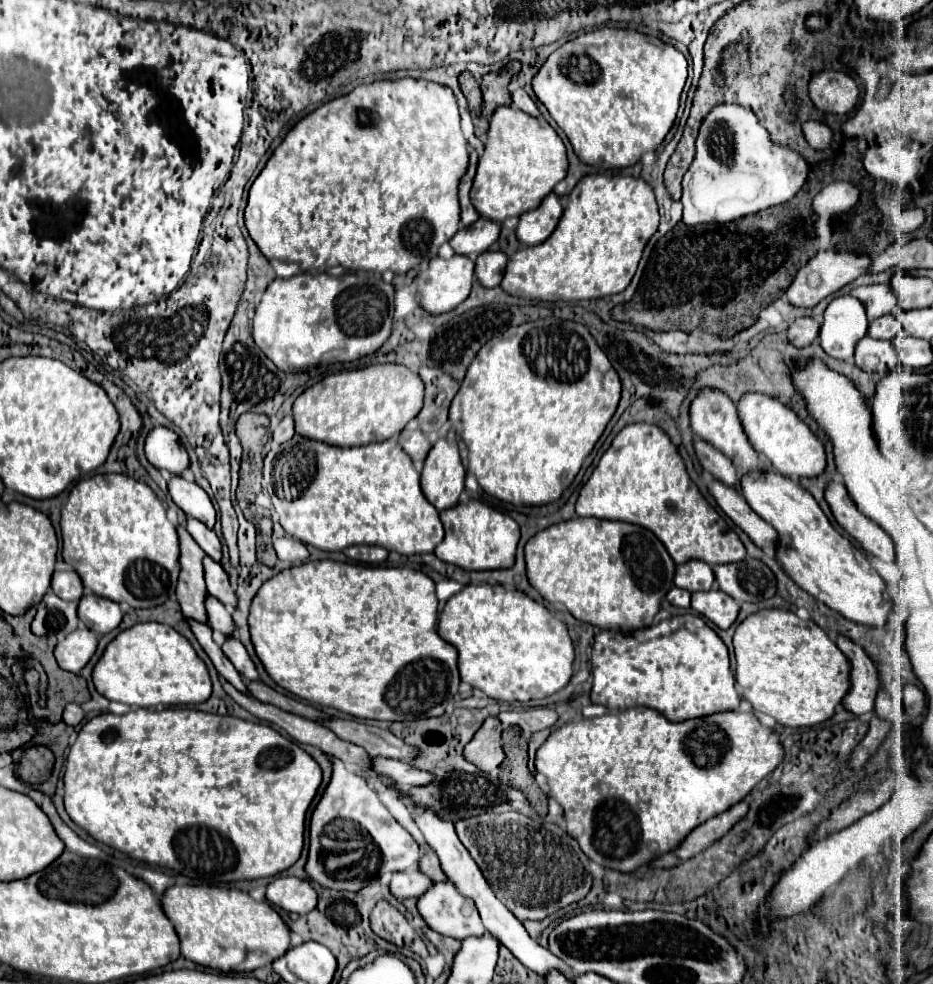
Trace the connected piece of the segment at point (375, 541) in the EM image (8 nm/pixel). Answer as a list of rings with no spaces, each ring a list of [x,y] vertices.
[[[294,435],[282,445],[282,453],[278,457],[276,451],[270,451],[264,459],[262,485],[272,497],[284,531],[302,543],[324,551],[342,551],[348,545],[380,545],[402,555],[416,555],[432,553],[444,539],[438,509],[424,497],[420,489],[420,473],[414,469],[412,459],[396,443],[396,439],[342,449]]]

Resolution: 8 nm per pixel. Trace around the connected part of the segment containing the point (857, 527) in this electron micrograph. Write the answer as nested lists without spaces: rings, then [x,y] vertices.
[[[834,481],[826,489],[826,501],[836,517],[836,521],[872,555],[882,561],[896,561],[896,547],[892,537],[878,527],[872,519],[864,517],[856,503],[850,499],[844,483]]]

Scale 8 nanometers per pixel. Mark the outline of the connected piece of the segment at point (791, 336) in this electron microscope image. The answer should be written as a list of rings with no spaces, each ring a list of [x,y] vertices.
[[[802,317],[802,319],[796,319],[788,331],[786,331],[786,337],[788,341],[796,347],[796,349],[802,349],[802,347],[808,347],[814,343],[814,339],[818,337],[818,323],[810,317]]]

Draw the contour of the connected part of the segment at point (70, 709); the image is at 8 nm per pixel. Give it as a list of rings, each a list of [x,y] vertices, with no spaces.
[[[76,703],[66,705],[66,709],[64,709],[64,723],[66,725],[78,725],[82,719],[84,719],[84,711],[80,705],[76,705]]]

